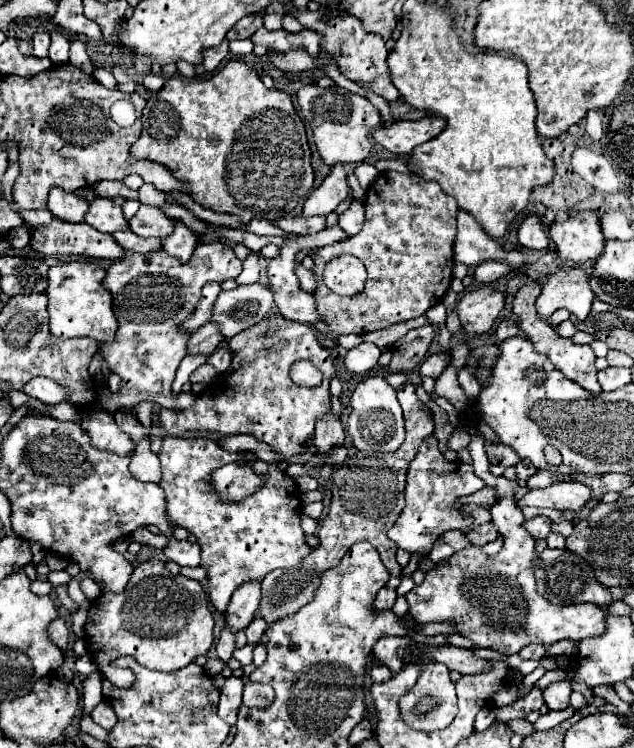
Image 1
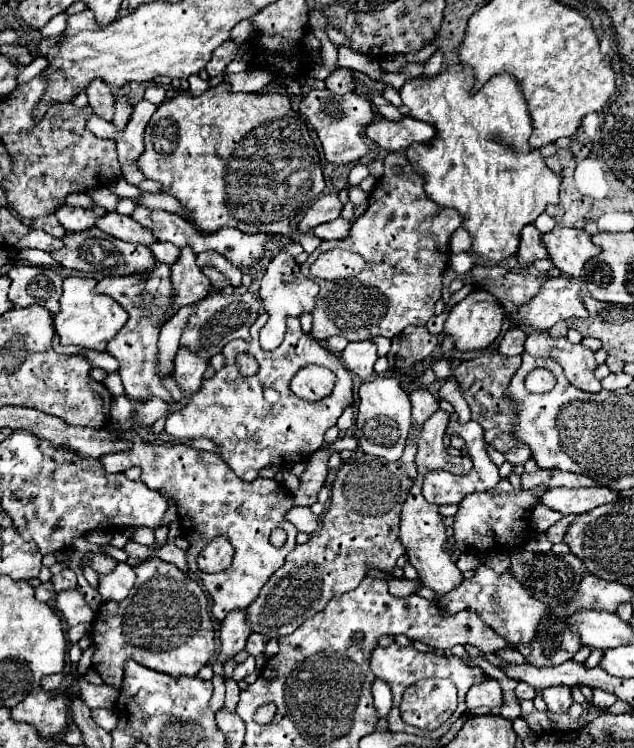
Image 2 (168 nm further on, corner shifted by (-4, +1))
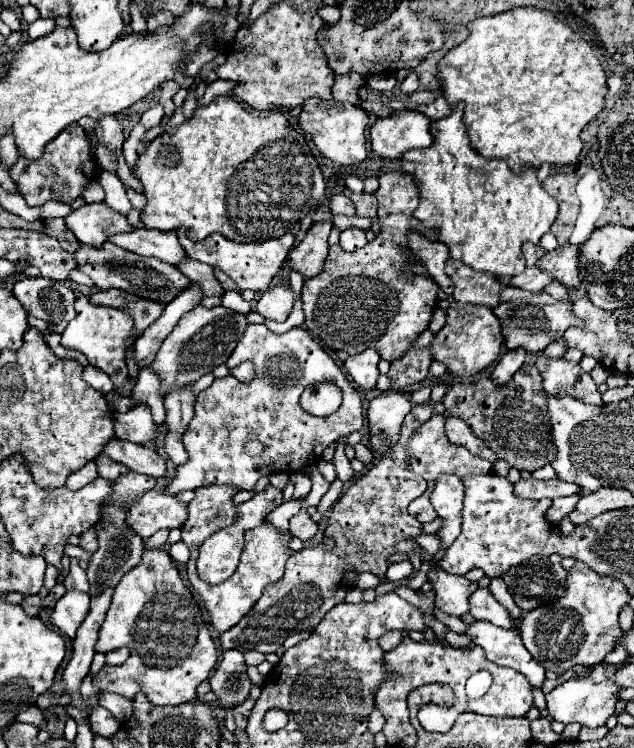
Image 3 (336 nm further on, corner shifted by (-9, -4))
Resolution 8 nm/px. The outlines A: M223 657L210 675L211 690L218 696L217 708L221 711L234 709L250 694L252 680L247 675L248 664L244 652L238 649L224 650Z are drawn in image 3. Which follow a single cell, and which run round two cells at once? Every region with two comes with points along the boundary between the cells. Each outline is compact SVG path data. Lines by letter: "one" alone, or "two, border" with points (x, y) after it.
A: one

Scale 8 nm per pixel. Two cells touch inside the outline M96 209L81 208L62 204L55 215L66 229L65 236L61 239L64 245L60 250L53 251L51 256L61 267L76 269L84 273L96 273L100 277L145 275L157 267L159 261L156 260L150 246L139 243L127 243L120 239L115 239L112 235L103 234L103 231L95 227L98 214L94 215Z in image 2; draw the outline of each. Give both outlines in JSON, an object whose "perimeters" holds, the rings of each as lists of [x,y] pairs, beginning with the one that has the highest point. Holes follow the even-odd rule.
{"perimeters":[[[[62,204],[55,215],[66,232],[81,232],[92,229],[97,222],[98,214],[94,215],[96,209],[94,208],[81,208],[68,206]]],[[[98,227],[81,232],[67,232],[61,239],[64,245],[60,250],[53,251],[51,256],[61,267],[76,269],[84,273],[96,273],[100,277],[145,275],[157,267],[156,260],[150,246],[139,243],[127,243],[115,239],[112,235],[103,234]]]]}

